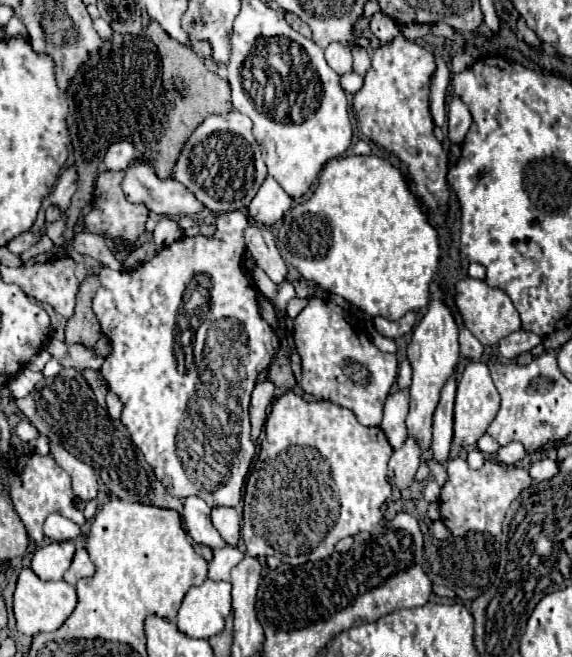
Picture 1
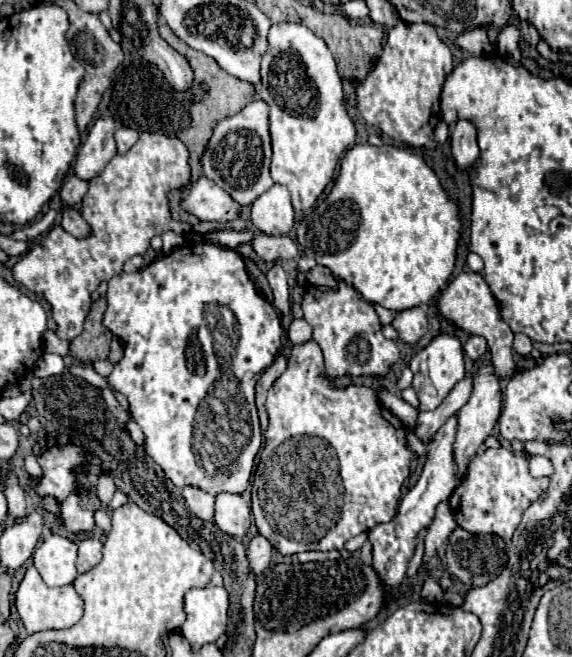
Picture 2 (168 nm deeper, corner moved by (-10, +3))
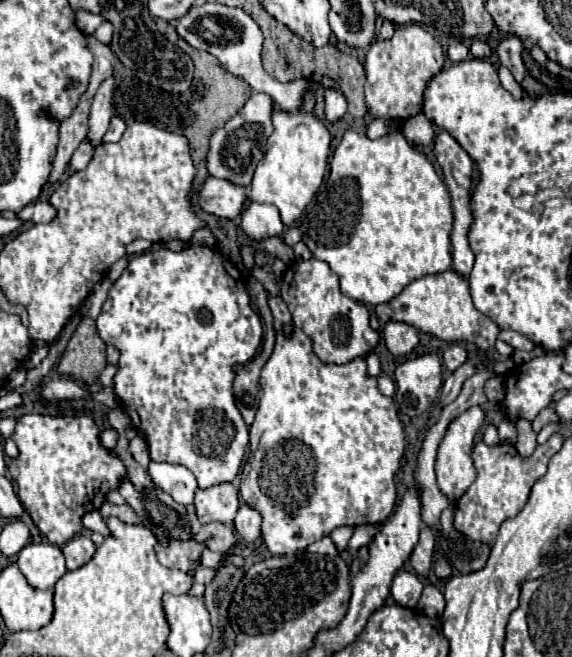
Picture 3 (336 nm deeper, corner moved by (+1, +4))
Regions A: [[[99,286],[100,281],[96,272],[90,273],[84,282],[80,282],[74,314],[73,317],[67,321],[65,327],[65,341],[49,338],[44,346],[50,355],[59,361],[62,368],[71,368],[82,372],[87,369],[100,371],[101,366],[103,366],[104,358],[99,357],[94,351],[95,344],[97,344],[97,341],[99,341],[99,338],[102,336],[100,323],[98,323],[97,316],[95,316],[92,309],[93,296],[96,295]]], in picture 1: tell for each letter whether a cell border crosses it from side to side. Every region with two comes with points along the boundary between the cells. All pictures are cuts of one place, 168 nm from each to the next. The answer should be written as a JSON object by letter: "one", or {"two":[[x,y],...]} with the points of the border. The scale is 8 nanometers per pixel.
{"A":{"two":[[63,342],[69,344],[79,343],[93,348]]}}

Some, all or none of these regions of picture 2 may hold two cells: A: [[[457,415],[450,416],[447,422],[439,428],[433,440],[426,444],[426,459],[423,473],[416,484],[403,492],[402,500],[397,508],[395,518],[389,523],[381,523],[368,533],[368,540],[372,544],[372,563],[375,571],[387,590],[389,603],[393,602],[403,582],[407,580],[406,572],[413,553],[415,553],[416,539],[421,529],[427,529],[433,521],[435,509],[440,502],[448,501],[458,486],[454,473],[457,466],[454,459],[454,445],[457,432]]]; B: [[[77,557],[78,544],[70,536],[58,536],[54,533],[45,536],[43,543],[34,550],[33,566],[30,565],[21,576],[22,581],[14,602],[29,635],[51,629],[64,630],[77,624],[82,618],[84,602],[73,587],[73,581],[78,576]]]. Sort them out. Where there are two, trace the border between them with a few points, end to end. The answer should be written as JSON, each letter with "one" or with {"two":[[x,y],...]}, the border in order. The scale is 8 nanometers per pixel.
{"A":"one","B":{"two":[[34,564],[40,577],[48,585],[72,584]]}}

